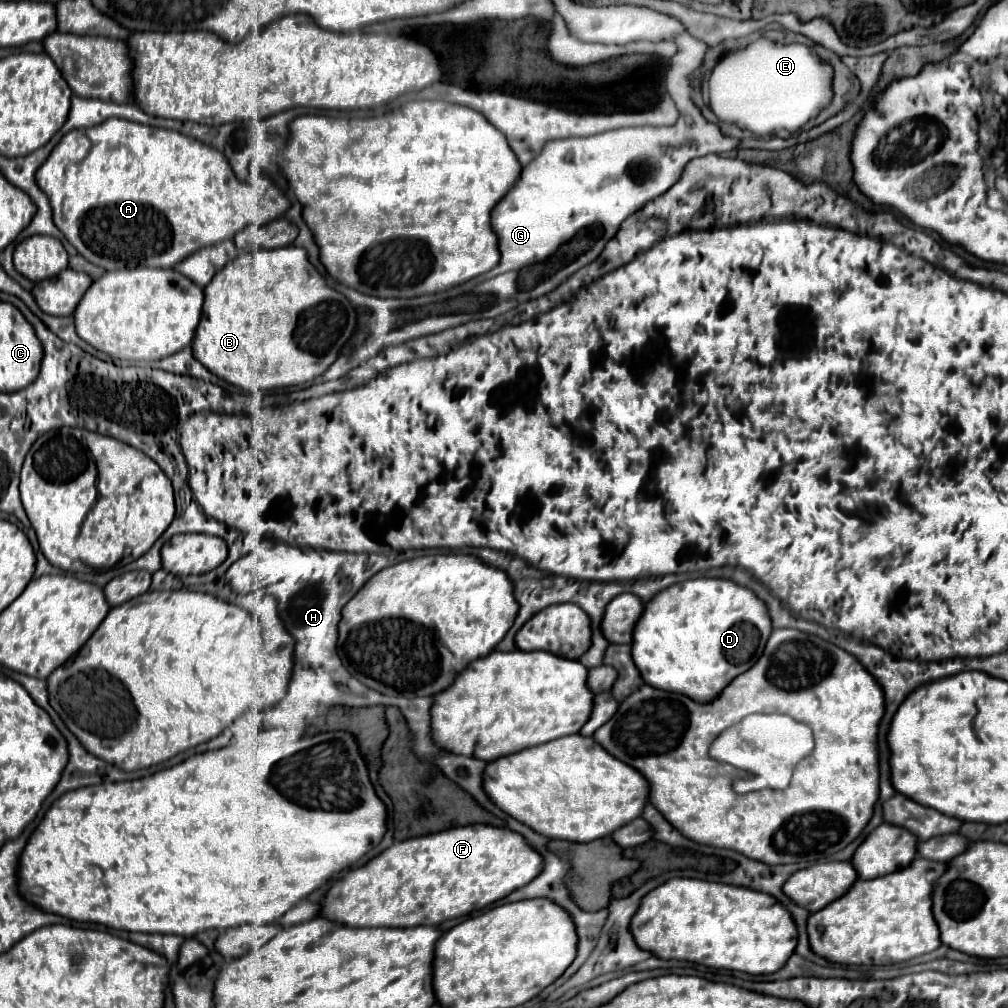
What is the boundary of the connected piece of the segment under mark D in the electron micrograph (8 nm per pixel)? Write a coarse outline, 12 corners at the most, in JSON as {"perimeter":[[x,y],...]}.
{"perimeter":[[697,578],[645,602],[645,684],[711,702],[763,654],[751,590]]}

